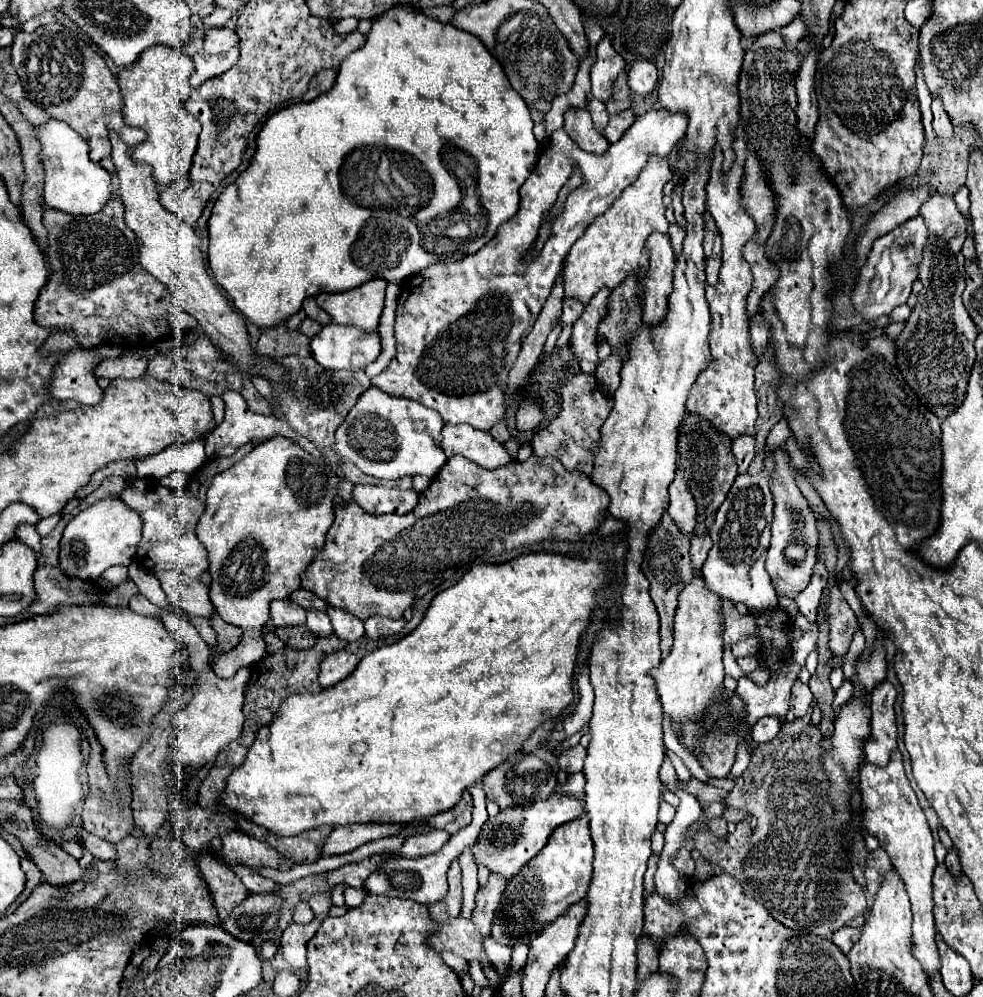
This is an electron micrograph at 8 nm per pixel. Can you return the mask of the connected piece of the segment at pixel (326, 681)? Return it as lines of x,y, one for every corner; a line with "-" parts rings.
338,651
338,653
332,653
328,655
322,665
320,665
320,687
322,689
328,689
332,685
336,685
338,681
346,679
358,665
358,655
354,653
348,653
348,651

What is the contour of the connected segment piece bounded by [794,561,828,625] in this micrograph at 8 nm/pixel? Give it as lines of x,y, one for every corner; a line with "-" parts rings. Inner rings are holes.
816,563
814,567
814,573
812,573
812,579
810,583
806,585
806,589
802,593
798,593
794,597
796,605
798,605
798,611
814,625
816,623
816,615
818,615
818,605
820,605
820,599
822,599
822,589
826,585
826,579
828,579
828,571
824,567
824,563

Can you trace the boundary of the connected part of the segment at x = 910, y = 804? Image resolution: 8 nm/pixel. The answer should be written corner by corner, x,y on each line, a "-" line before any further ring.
892,753
892,759
886,767
862,765
860,767
860,793
862,793
862,827
866,833
874,835
884,851
890,855
894,869
904,879
906,891
912,901
914,925
912,925
912,955
922,965
928,979
940,973
940,957
936,947
936,927
934,927
934,899
932,899
932,875
936,869
934,859
934,839
928,827
928,821
918,805
916,793
910,787
910,781
902,767
902,755

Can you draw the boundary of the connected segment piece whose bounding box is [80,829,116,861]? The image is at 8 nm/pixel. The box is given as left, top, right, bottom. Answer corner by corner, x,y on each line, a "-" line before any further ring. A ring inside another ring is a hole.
84,829
80,831
80,837
82,837
84,847
86,847
96,859
100,859
100,861
114,861
114,859
116,859
116,849
114,849
112,843
108,843
108,841
104,841
104,839
98,839
98,837
90,835
90,833
84,831

